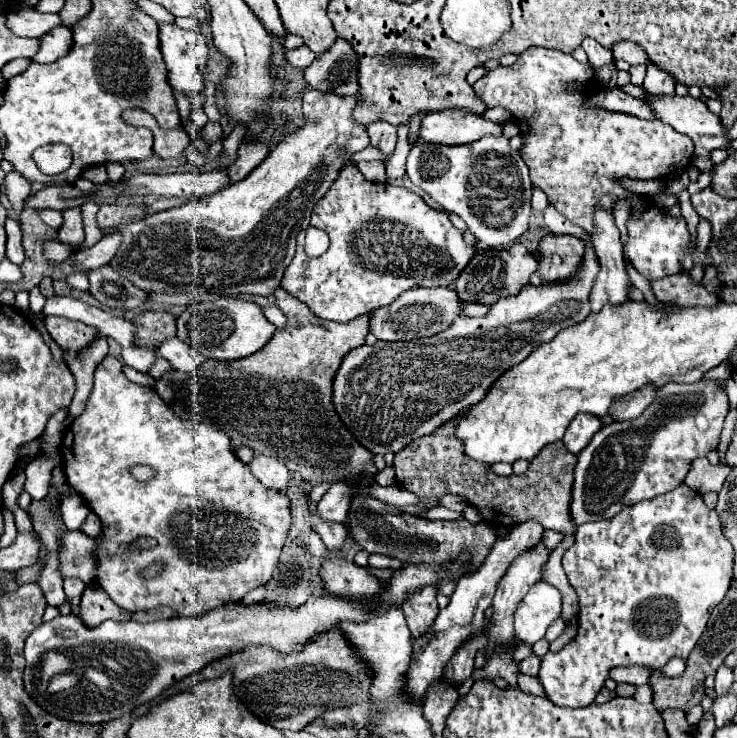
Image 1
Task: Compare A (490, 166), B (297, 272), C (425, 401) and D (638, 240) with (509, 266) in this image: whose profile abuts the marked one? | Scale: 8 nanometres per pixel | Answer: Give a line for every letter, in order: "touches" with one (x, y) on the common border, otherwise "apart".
A: touches (497, 247)
B: touches (465, 266)
C: touches (510, 295)
D: apart

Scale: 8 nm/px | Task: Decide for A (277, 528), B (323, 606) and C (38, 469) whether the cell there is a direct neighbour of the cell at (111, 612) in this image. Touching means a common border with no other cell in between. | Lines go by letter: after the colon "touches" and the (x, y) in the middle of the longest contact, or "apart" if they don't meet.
A: touches (111, 598)
B: touches (101, 622)
C: apart

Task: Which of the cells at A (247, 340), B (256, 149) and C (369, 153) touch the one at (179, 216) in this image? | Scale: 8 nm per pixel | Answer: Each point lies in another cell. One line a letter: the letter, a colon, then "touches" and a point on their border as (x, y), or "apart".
A: touches (228, 296)
B: touches (253, 168)
C: touches (357, 152)

